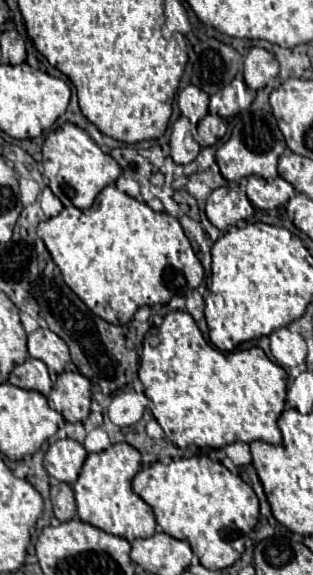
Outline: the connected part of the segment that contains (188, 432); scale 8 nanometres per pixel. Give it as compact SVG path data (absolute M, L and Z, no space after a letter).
M169 312L163 318L159 328L145 334L143 340L143 356L139 380L143 384L145 396L149 398L149 410L155 420L165 430L165 438L179 448L197 446L197 448L221 448L233 444L235 440L253 442L263 440L269 444L281 442L281 430L277 426L277 418L285 410L287 396L287 372L271 362L261 348L237 350L237 352L221 352L205 342L197 322L187 312Z

